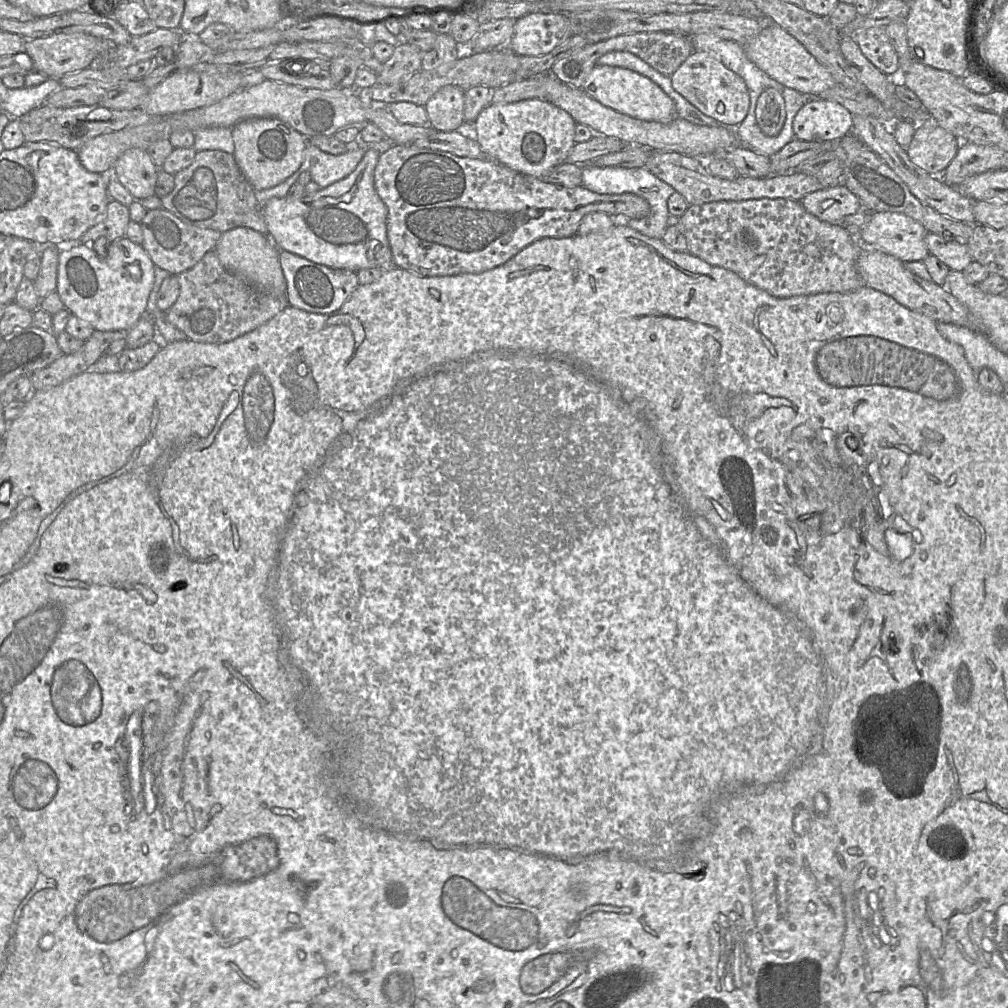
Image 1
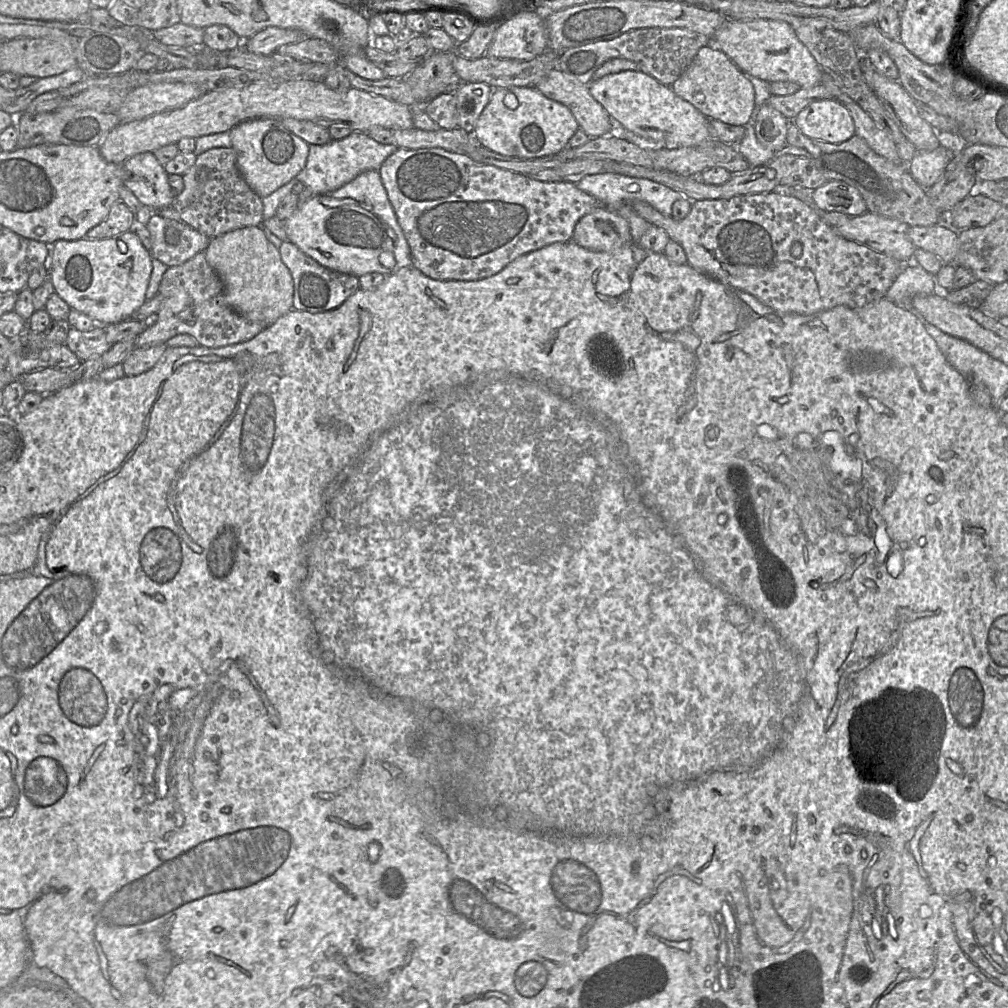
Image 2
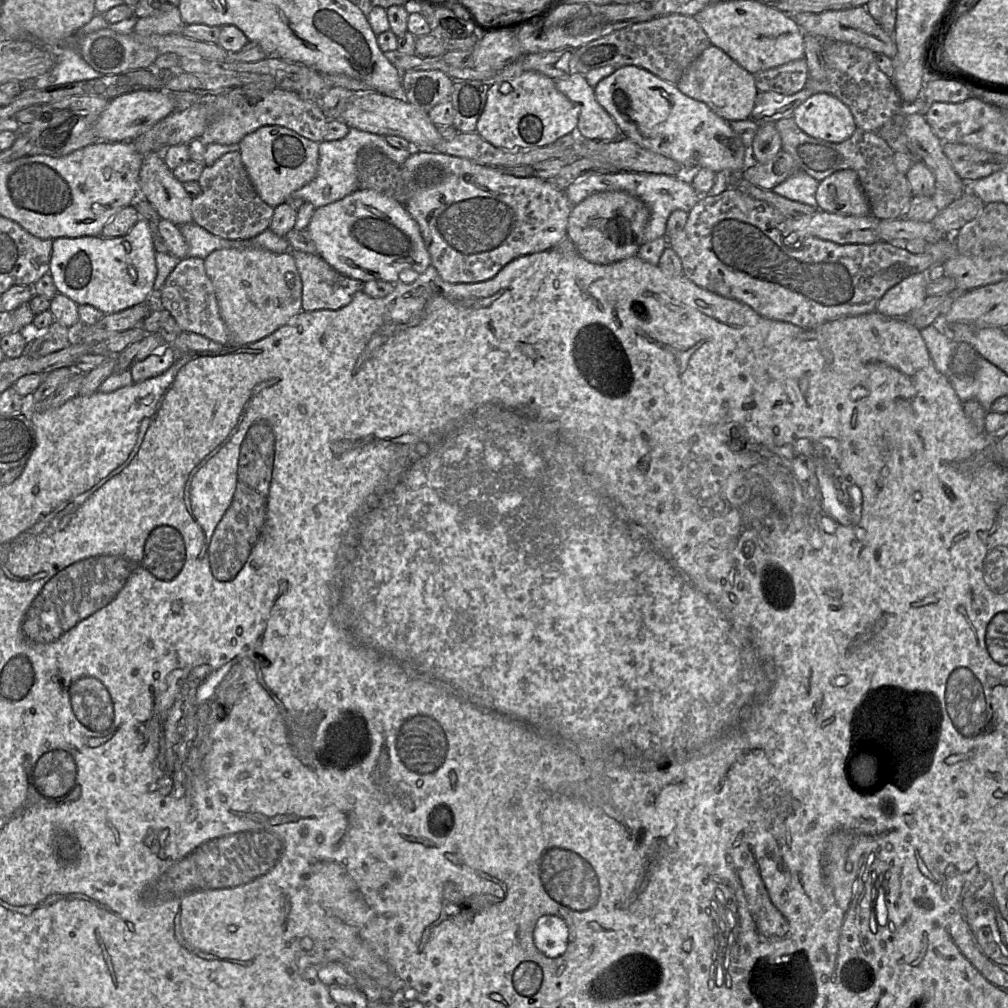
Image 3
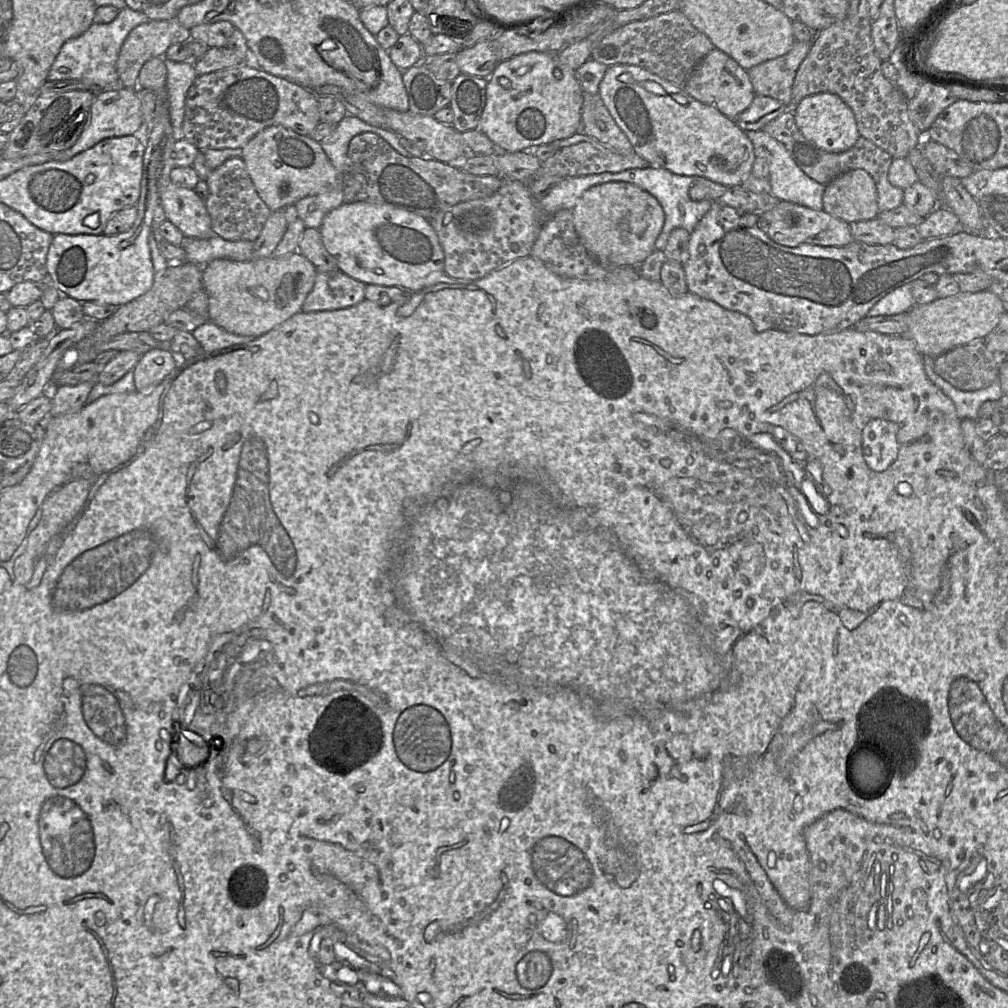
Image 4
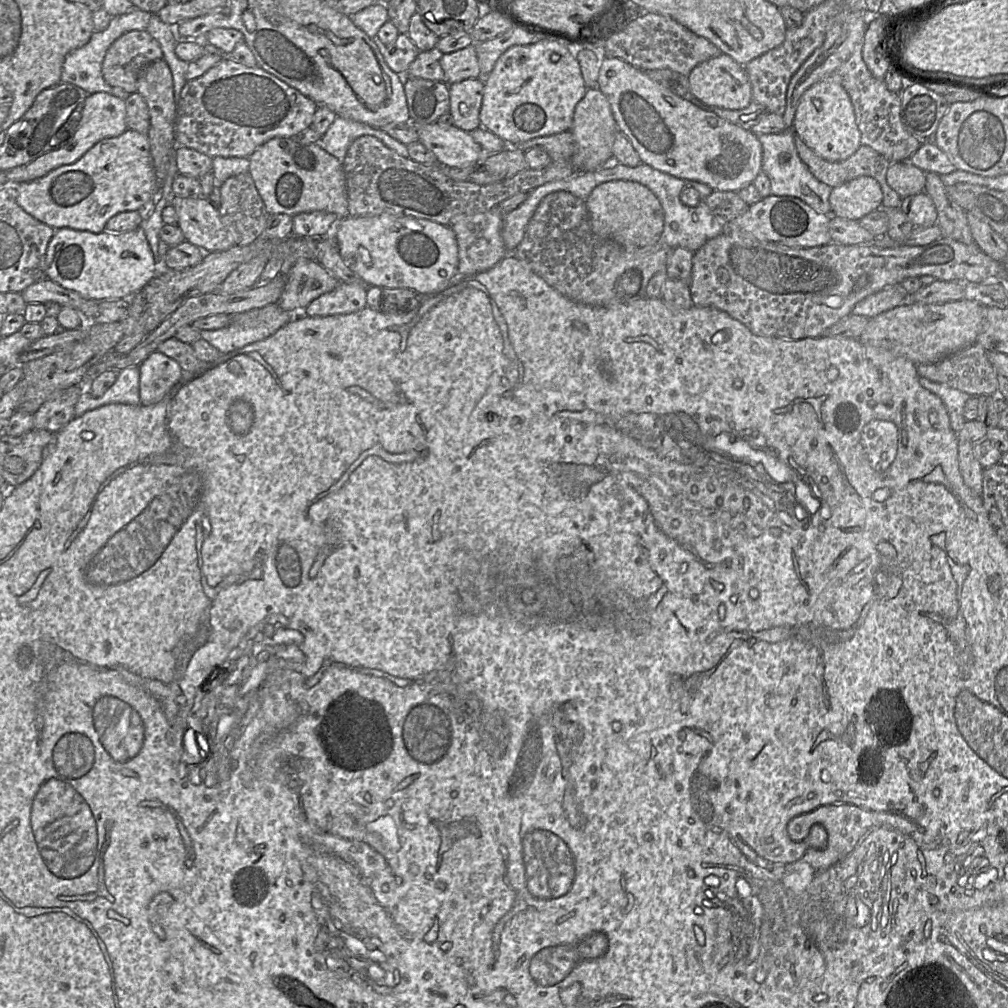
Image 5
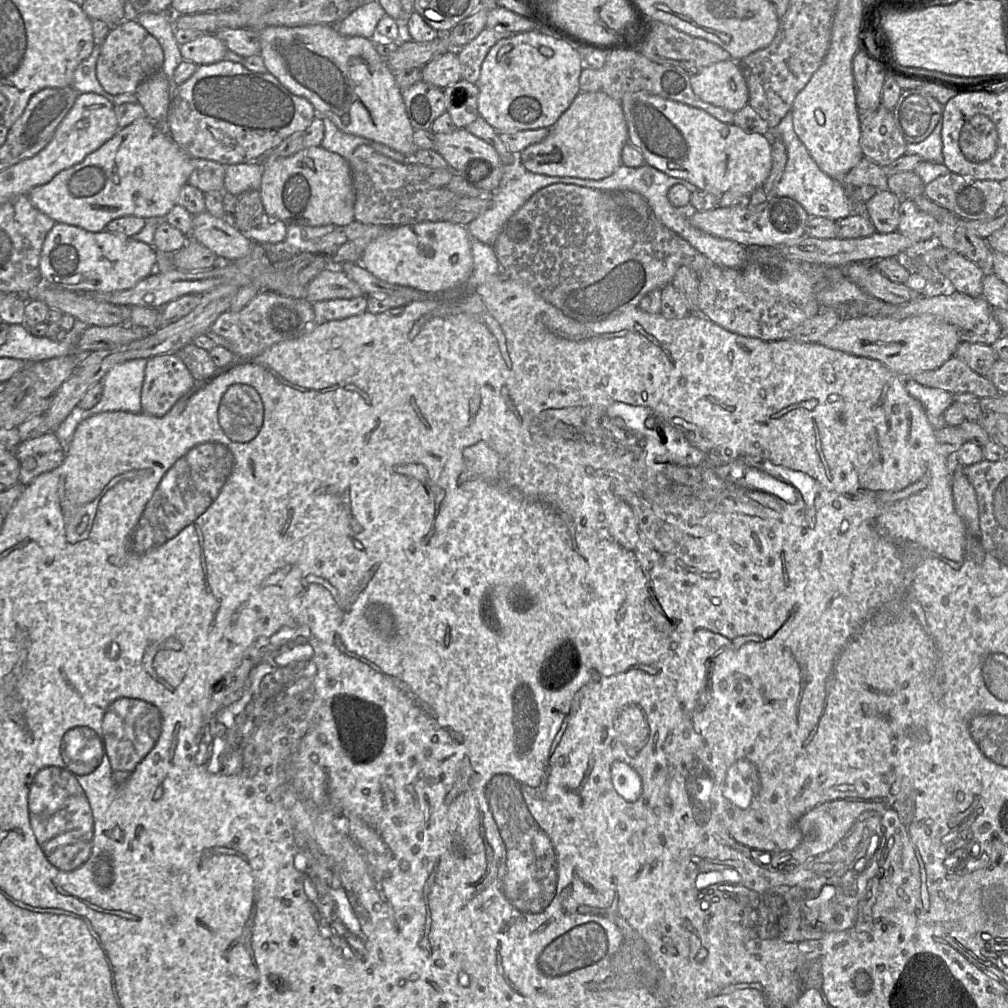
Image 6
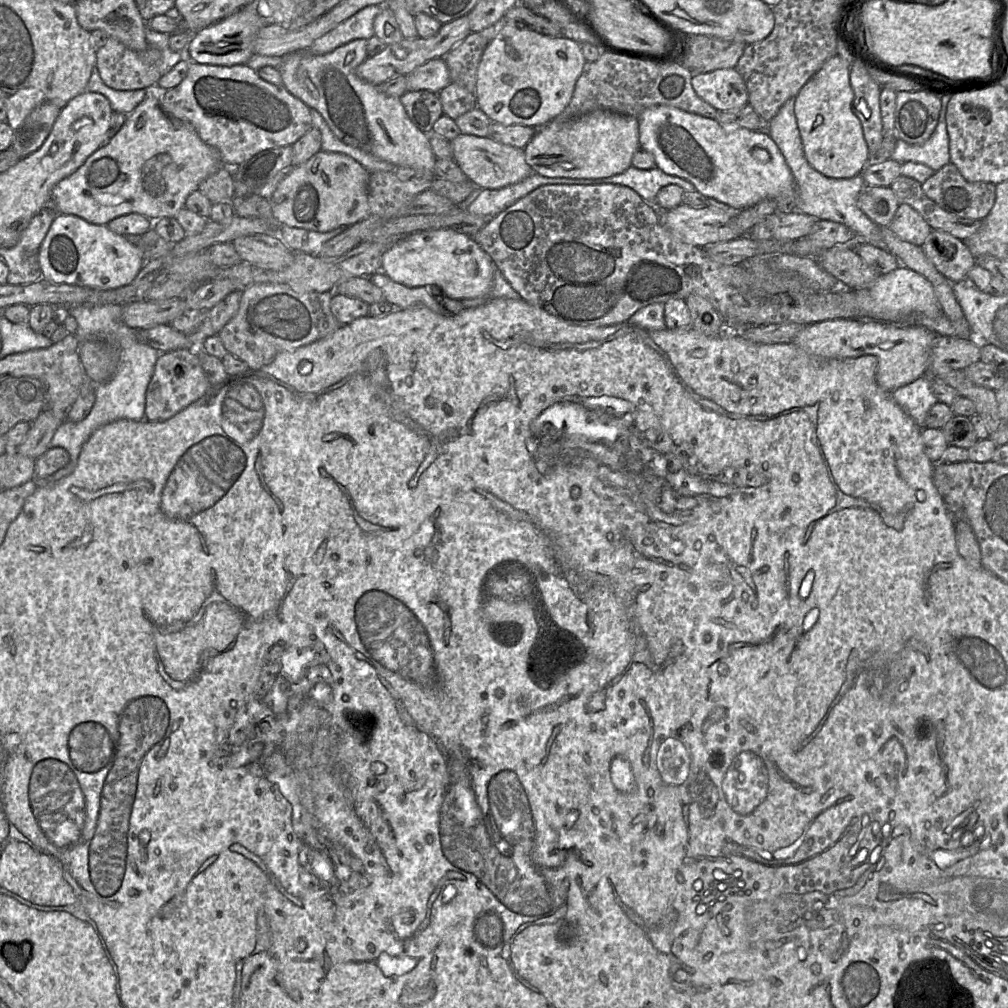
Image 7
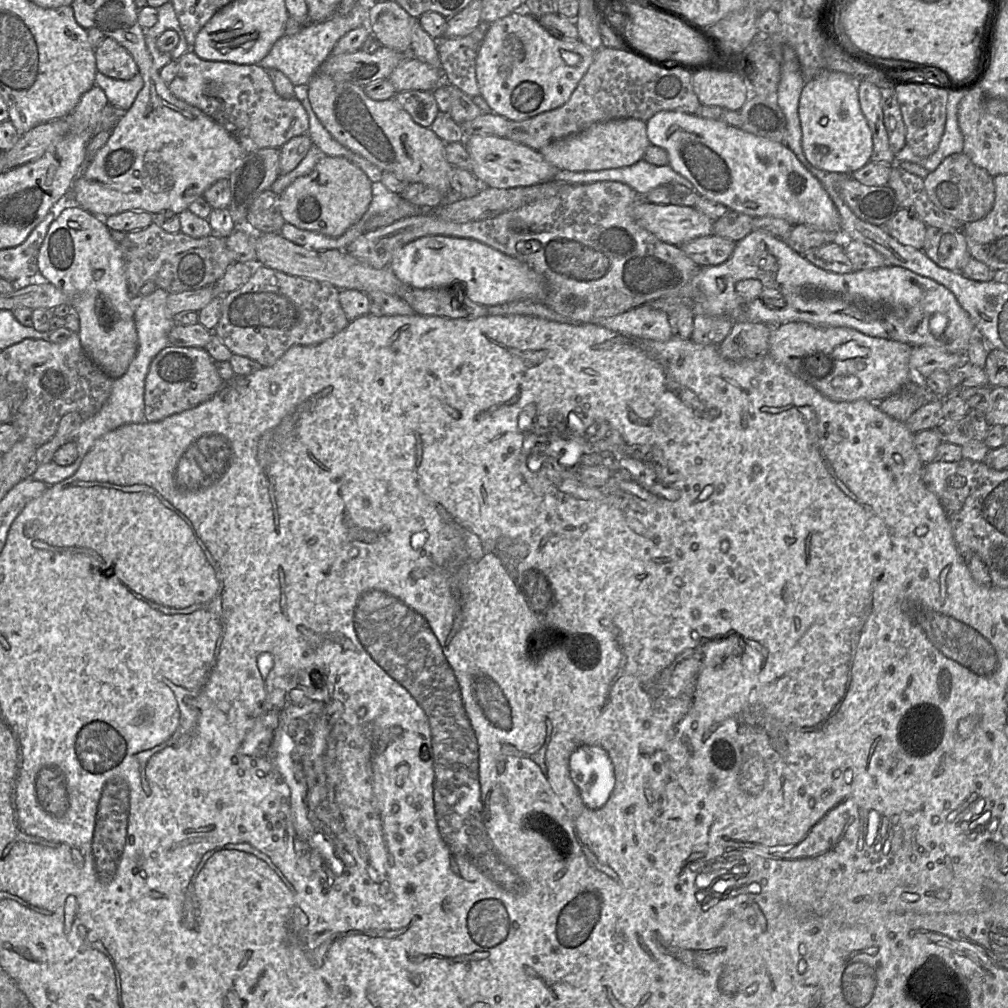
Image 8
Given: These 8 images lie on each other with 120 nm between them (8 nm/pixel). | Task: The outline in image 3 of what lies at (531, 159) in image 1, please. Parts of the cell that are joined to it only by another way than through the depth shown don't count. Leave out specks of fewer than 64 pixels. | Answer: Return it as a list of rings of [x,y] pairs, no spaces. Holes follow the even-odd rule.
[[[524,71],[516,76],[498,73],[489,83],[486,104],[477,121],[476,132],[498,148],[545,147],[573,133],[578,119],[578,107],[557,89],[554,79],[535,71]]]

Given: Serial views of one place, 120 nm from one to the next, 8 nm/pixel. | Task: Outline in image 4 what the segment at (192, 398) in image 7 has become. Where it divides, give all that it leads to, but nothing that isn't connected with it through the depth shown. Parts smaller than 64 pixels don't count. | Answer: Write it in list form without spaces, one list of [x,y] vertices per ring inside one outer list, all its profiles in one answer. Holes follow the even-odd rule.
[[[156,348],[141,356],[133,369],[136,391],[158,385],[178,366],[178,357],[168,348]]]

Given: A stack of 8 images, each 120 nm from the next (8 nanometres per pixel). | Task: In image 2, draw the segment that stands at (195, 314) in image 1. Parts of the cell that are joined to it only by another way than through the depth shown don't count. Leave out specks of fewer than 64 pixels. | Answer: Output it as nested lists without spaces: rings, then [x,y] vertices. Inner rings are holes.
[[[200,252],[187,262],[169,267],[164,274],[158,293],[162,296],[157,321],[147,325],[137,337],[135,348],[150,348],[165,344],[179,334],[188,334],[208,348],[219,348],[246,342],[267,327],[251,322],[238,314],[226,301],[224,284],[209,265],[206,253]]]

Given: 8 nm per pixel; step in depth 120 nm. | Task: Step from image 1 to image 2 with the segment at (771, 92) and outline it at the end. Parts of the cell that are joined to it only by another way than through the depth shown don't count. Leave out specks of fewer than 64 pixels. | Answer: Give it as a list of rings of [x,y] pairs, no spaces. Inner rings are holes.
[[[766,102],[756,116],[756,137],[763,146],[779,150],[786,145],[787,124],[788,119]]]

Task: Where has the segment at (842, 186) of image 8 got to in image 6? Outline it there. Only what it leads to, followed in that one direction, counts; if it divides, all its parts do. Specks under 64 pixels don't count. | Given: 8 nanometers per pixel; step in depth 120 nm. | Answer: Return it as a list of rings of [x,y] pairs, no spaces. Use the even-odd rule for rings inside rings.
[[[890,190],[877,191],[864,205],[863,211],[881,234],[897,231],[901,199]]]

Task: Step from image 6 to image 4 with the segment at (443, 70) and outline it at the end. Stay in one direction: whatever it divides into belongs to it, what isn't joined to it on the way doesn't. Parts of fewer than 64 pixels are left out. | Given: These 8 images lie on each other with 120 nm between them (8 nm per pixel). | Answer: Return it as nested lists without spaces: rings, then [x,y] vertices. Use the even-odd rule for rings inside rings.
[[[481,40],[469,48],[461,48],[456,53],[460,72],[478,77],[489,77],[499,63],[492,49],[492,40]]]

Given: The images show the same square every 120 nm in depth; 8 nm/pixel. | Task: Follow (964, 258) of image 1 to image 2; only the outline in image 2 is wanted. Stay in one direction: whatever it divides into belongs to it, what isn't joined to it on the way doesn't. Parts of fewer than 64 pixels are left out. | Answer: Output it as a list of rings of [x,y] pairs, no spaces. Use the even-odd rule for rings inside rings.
[[[944,222],[910,226],[907,234],[916,248],[932,252],[944,263],[954,263],[959,248],[958,232]]]

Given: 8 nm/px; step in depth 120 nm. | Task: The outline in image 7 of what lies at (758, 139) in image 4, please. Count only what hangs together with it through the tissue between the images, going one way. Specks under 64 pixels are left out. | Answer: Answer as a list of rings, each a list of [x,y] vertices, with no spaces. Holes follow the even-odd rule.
[[[795,97],[788,99],[778,110],[775,117],[766,125],[766,131],[776,143],[795,180],[796,196],[793,207],[812,216],[816,220],[829,220],[841,223],[851,229],[857,242],[870,243],[883,248],[880,226],[870,220],[858,207],[857,200],[866,185],[862,174],[852,178],[829,178],[816,171],[807,161],[794,113]]]

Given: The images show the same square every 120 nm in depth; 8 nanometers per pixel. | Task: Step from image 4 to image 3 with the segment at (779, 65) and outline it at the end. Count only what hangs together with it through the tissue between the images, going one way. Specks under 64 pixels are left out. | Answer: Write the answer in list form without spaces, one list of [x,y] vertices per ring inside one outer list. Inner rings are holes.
[[[805,58],[753,74],[760,92],[776,92],[791,95],[802,90],[809,74]]]

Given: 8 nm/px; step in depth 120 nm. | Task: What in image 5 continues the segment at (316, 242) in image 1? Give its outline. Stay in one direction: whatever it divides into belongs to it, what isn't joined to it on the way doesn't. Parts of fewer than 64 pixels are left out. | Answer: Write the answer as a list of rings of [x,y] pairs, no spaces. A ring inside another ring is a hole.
[[[388,213],[339,219],[332,231],[346,265],[368,287],[409,288],[420,296],[446,289],[458,277],[458,245],[450,226]]]

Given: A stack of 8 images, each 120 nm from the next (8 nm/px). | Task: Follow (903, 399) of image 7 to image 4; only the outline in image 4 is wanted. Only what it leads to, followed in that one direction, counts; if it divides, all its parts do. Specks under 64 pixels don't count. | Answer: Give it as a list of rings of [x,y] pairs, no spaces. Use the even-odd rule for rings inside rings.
[[[922,355],[924,370],[929,380],[948,396],[956,408],[958,417],[963,419],[977,420],[980,405],[987,400],[998,401],[1002,395],[999,379],[990,386],[974,391],[963,391],[955,388],[934,371],[935,358]]]

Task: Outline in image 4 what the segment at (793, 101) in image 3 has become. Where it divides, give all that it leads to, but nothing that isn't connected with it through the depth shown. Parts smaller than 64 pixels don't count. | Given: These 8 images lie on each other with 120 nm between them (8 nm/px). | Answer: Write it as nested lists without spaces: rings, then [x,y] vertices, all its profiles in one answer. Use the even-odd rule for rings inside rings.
[[[755,95],[750,106],[733,120],[743,131],[761,130],[770,121],[790,109],[790,106],[774,98]]]

